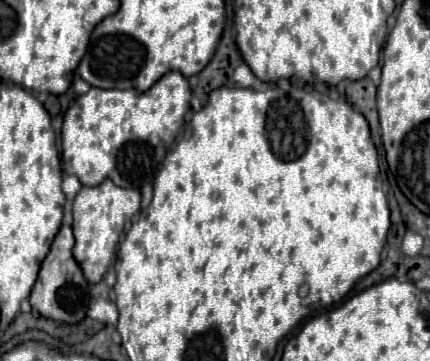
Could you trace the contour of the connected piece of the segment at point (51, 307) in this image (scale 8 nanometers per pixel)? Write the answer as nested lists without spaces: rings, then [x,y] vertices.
[[[63,225],[61,231],[57,233],[49,255],[45,257],[41,271],[39,271],[39,279],[29,295],[29,303],[33,307],[33,311],[37,311],[41,317],[57,321],[57,323],[67,323],[67,325],[77,325],[87,317],[89,311],[89,303],[91,303],[91,293],[89,293],[89,283],[85,281],[81,267],[77,265],[75,257],[73,257],[73,233],[71,227]]]

